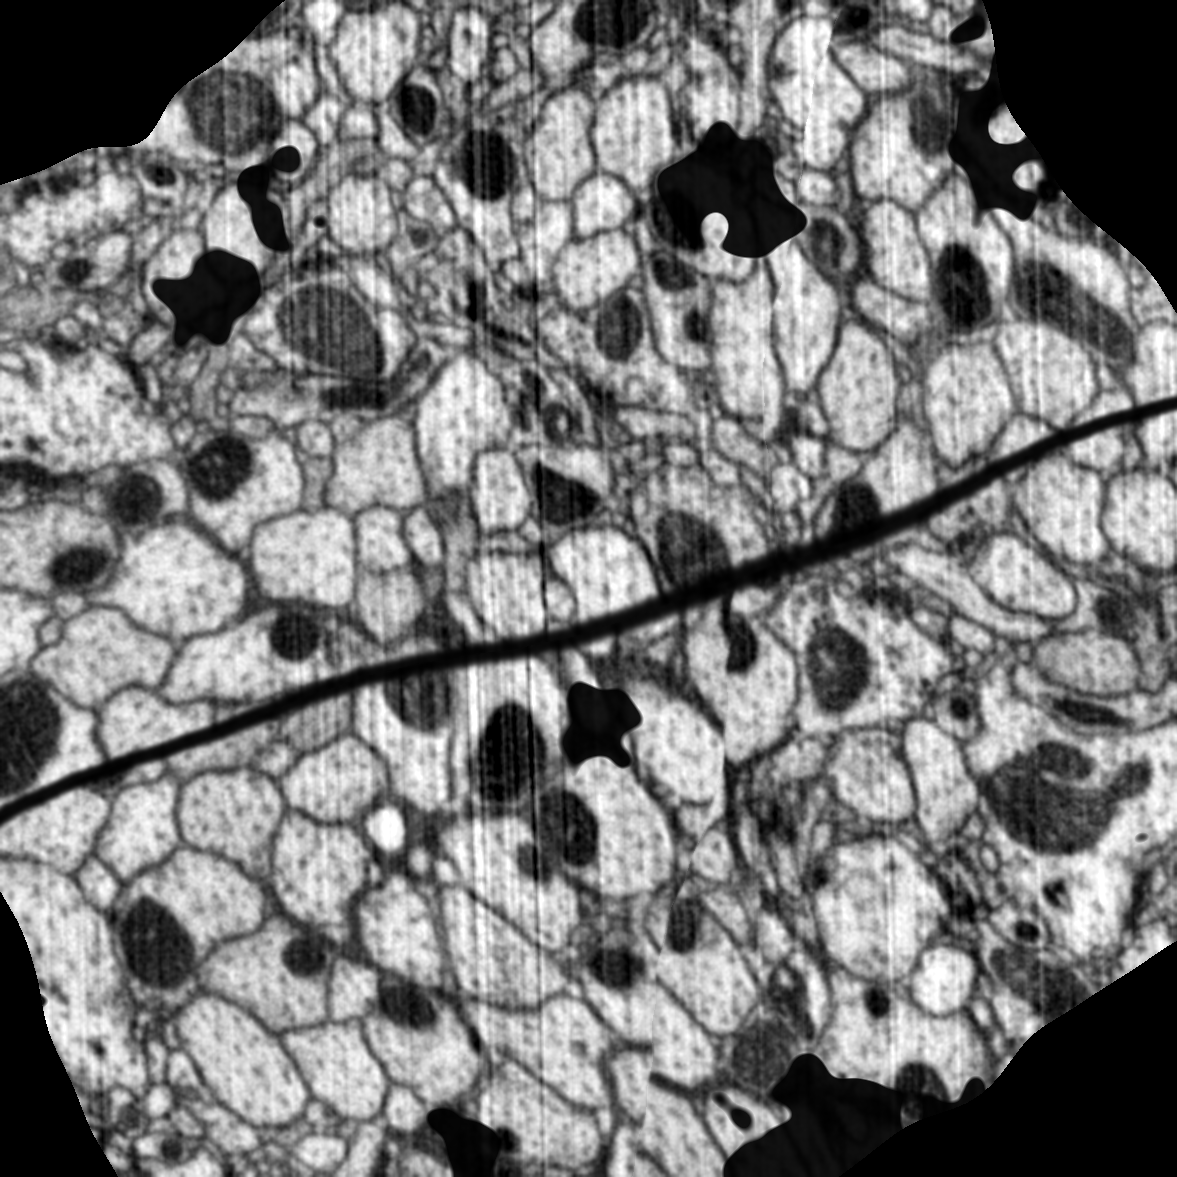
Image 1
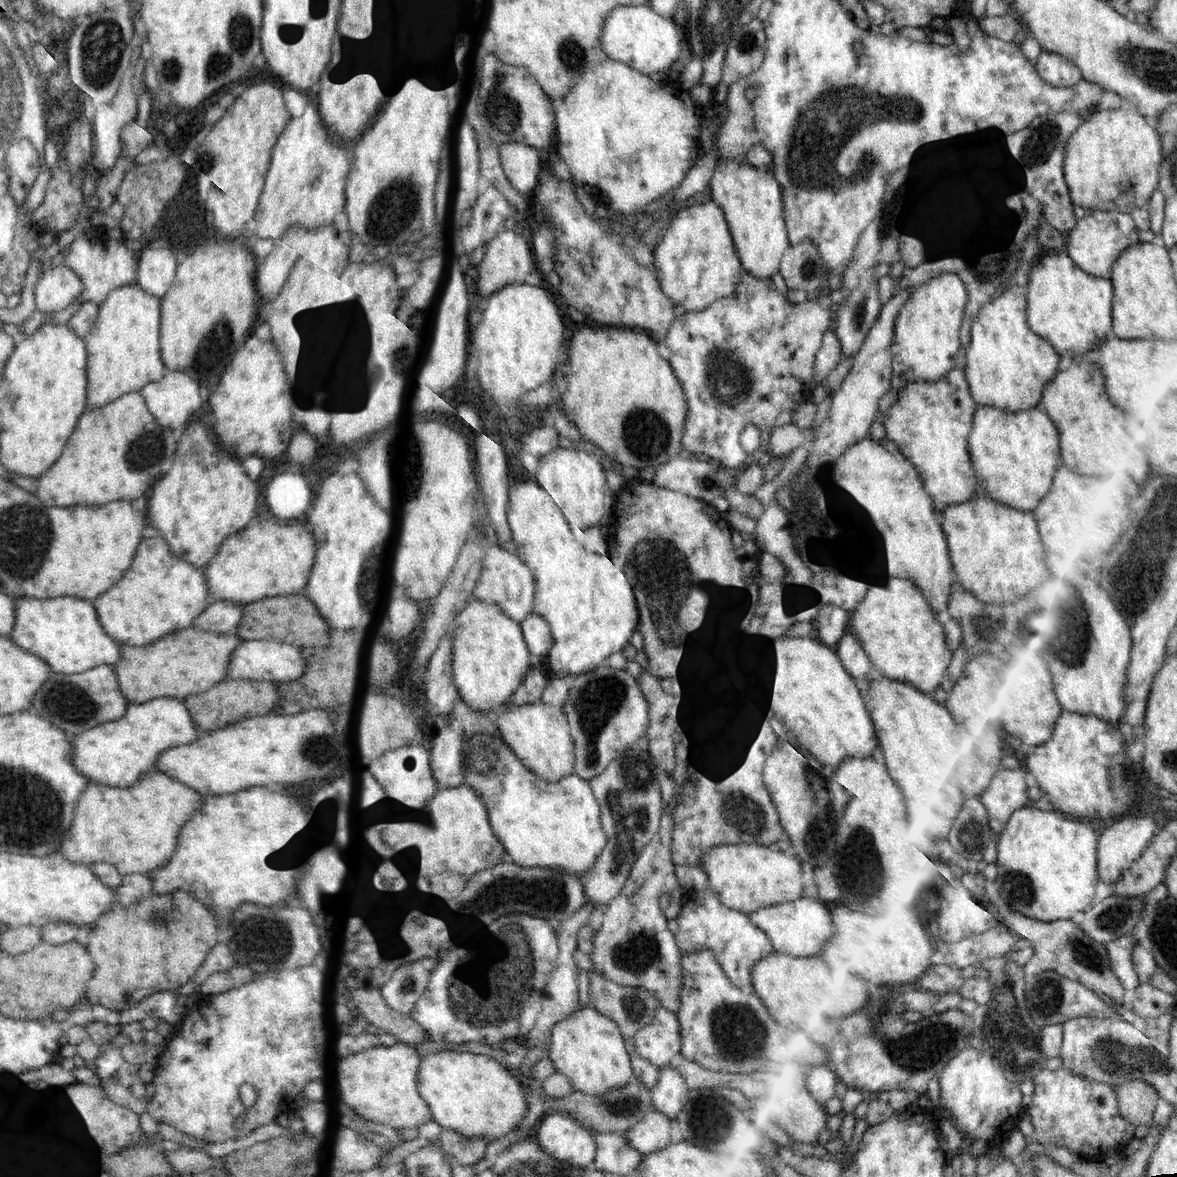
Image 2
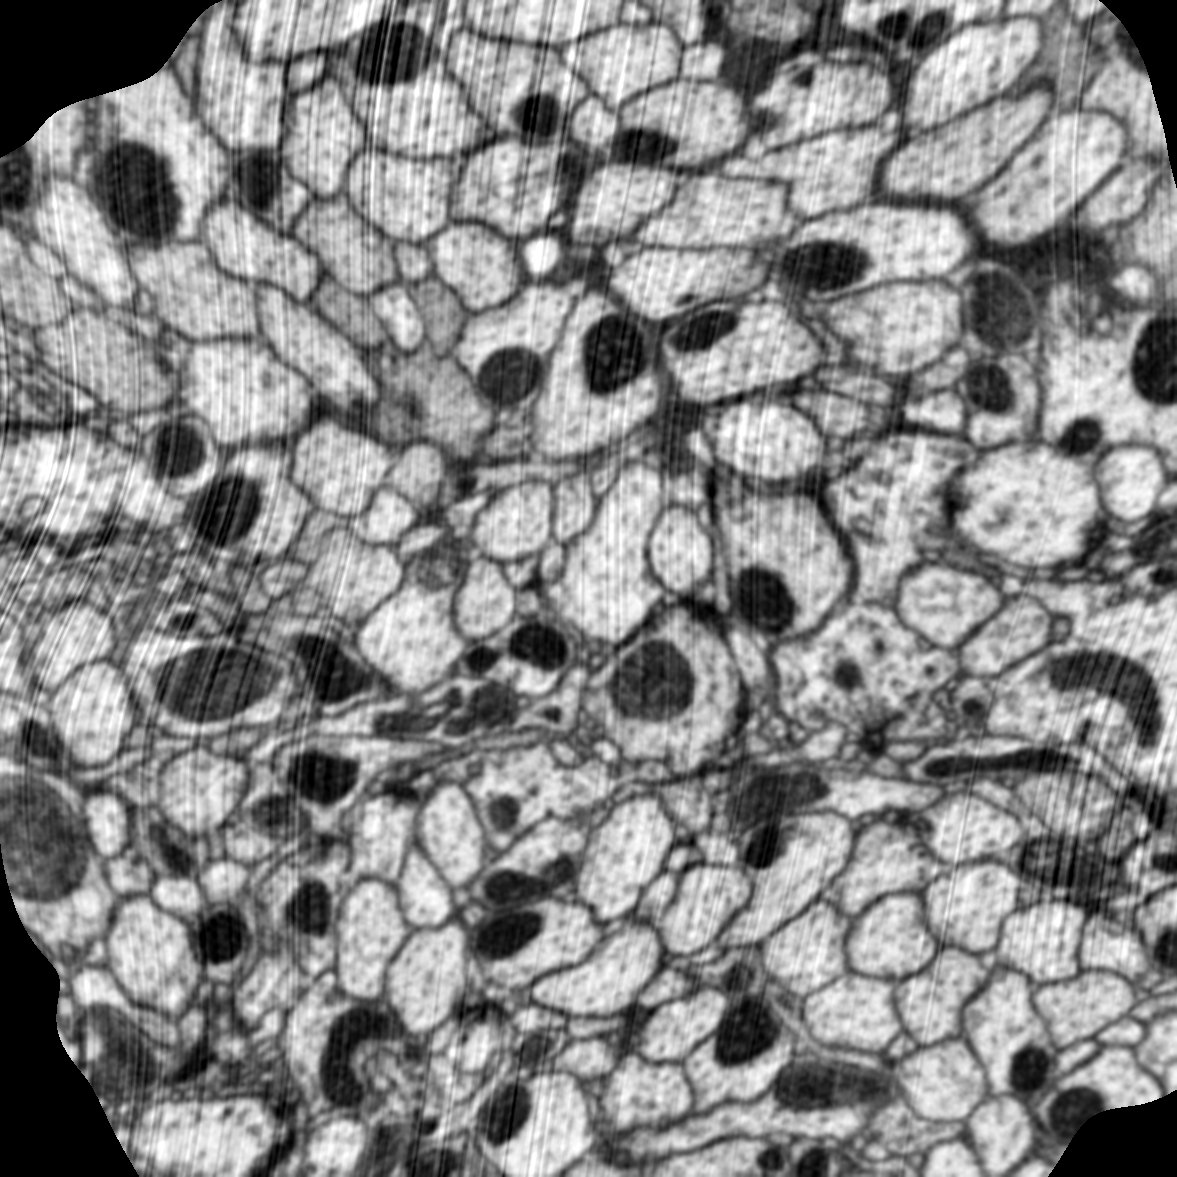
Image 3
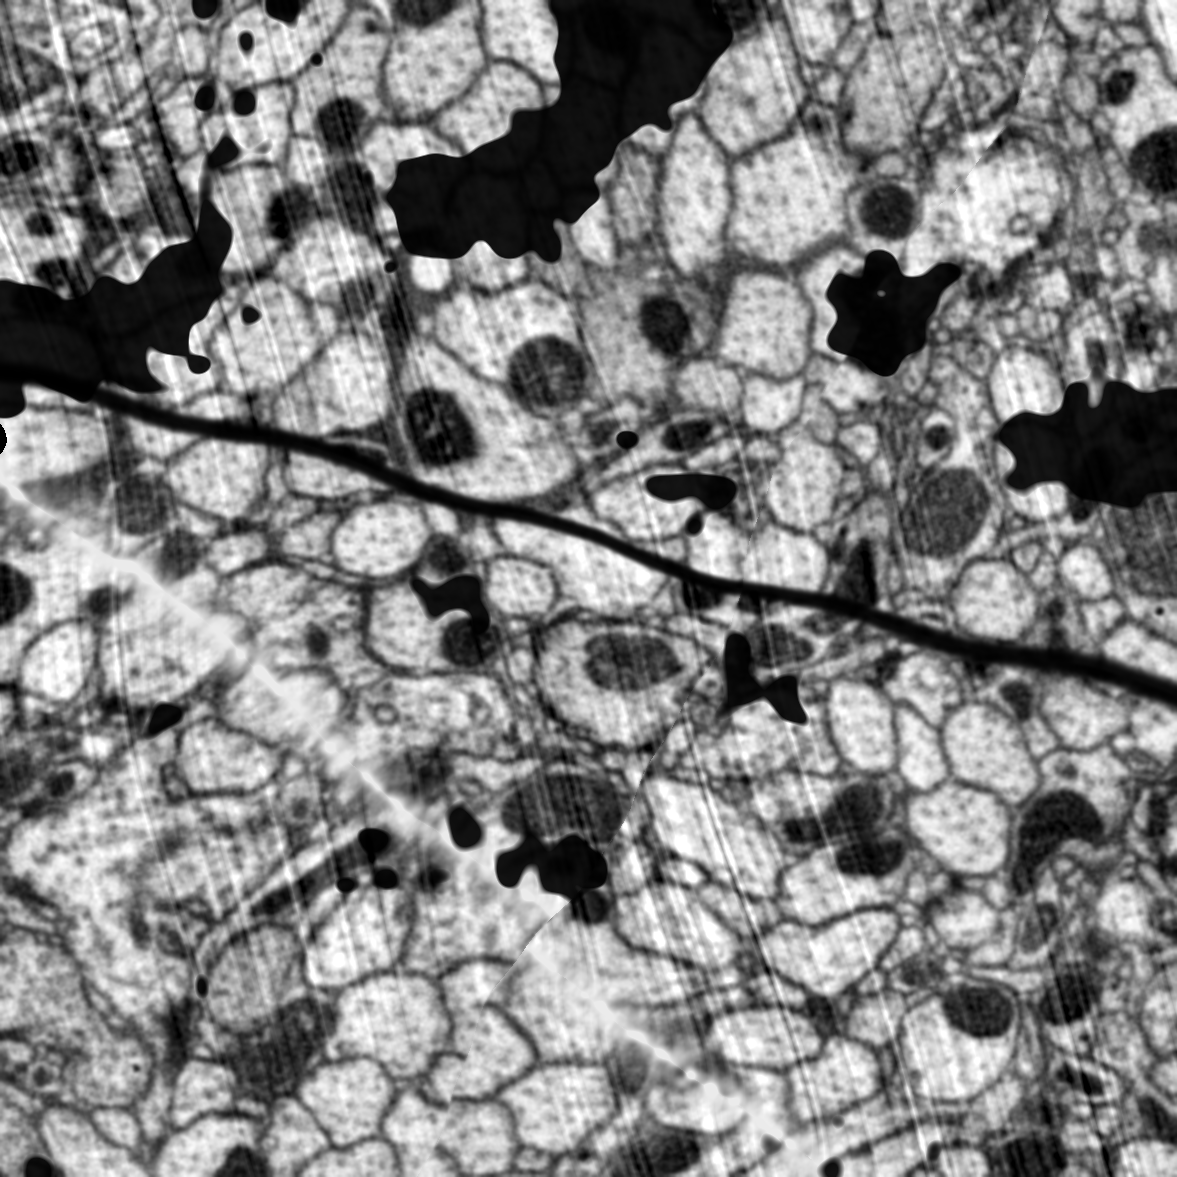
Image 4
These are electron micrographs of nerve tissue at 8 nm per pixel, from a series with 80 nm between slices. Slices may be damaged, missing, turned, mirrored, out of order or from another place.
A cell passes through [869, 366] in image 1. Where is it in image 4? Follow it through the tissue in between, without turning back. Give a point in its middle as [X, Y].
[667, 919]

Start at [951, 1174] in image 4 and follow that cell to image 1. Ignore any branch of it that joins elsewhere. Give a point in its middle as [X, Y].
[911, 2]

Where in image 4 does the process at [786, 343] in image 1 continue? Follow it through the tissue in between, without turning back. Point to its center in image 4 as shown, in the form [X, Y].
[826, 960]

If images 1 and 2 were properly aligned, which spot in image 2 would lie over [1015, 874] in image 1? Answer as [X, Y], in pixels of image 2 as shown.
[767, 96]

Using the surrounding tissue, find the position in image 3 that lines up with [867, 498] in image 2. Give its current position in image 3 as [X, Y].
[808, 838]

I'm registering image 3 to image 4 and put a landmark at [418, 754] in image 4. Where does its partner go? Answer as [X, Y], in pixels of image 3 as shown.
[868, 700]

